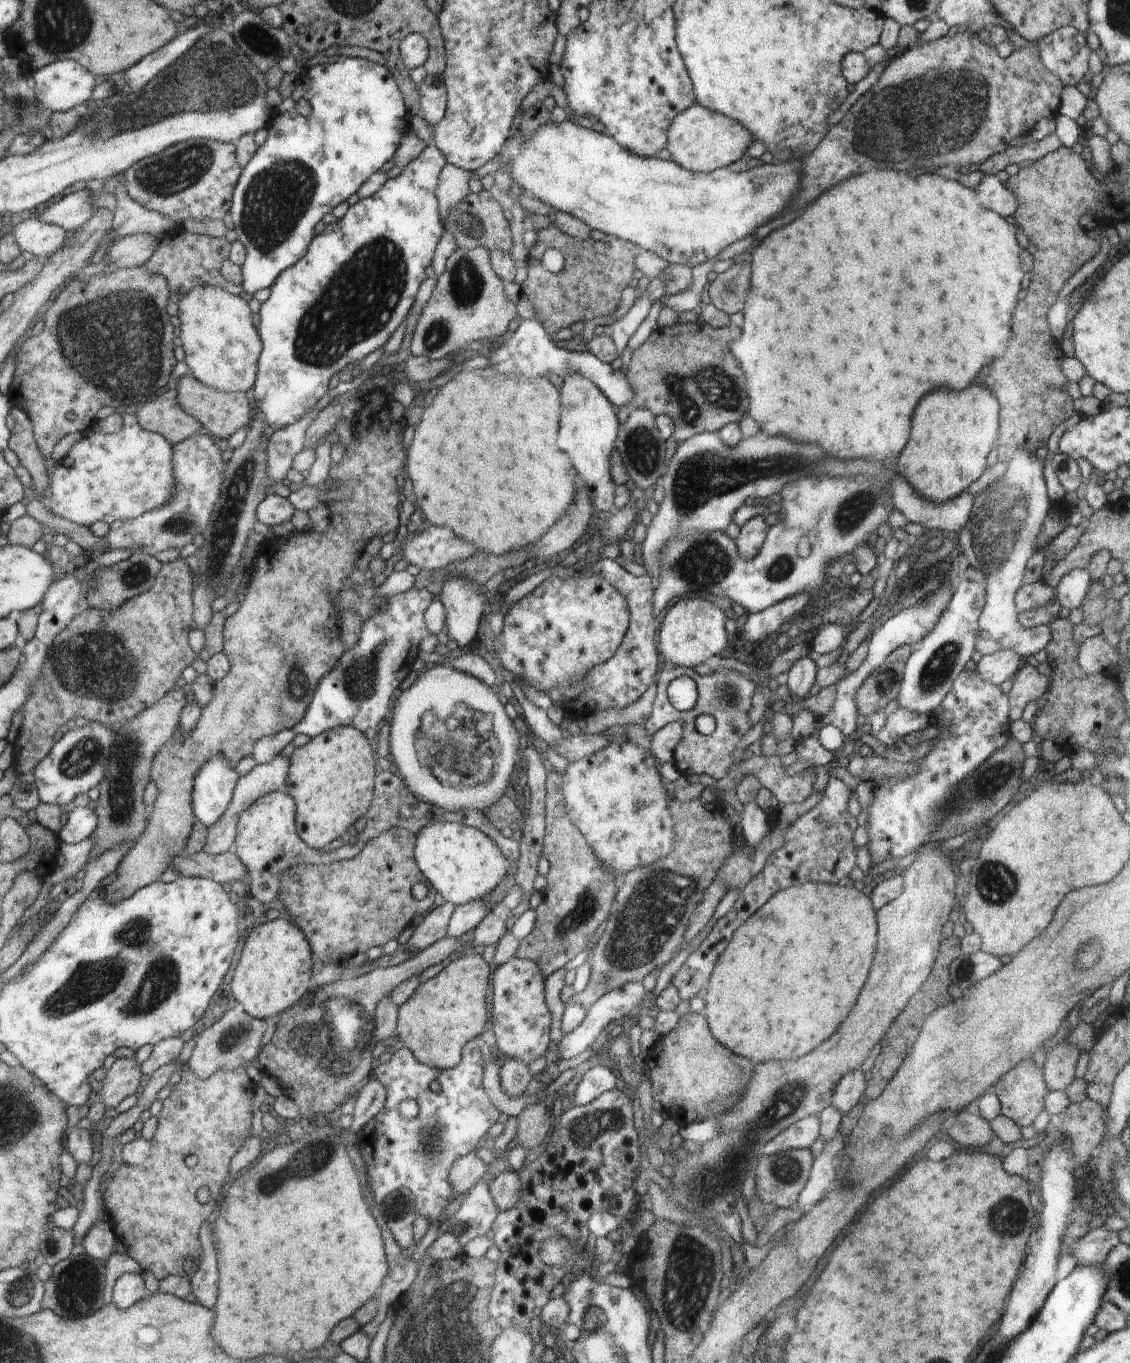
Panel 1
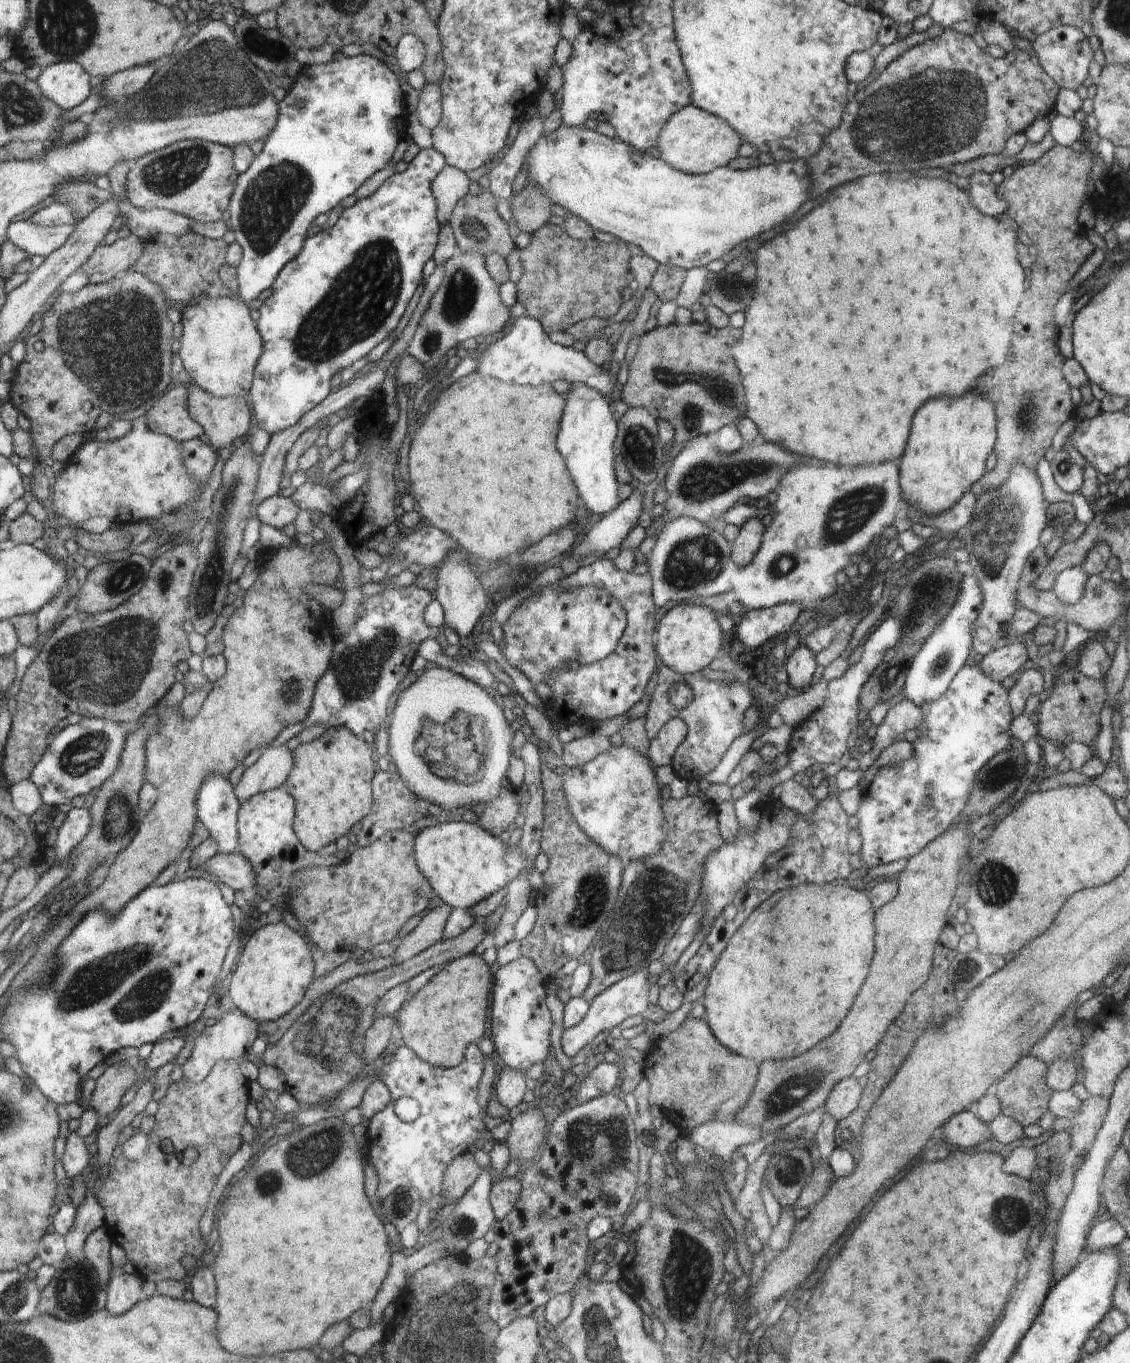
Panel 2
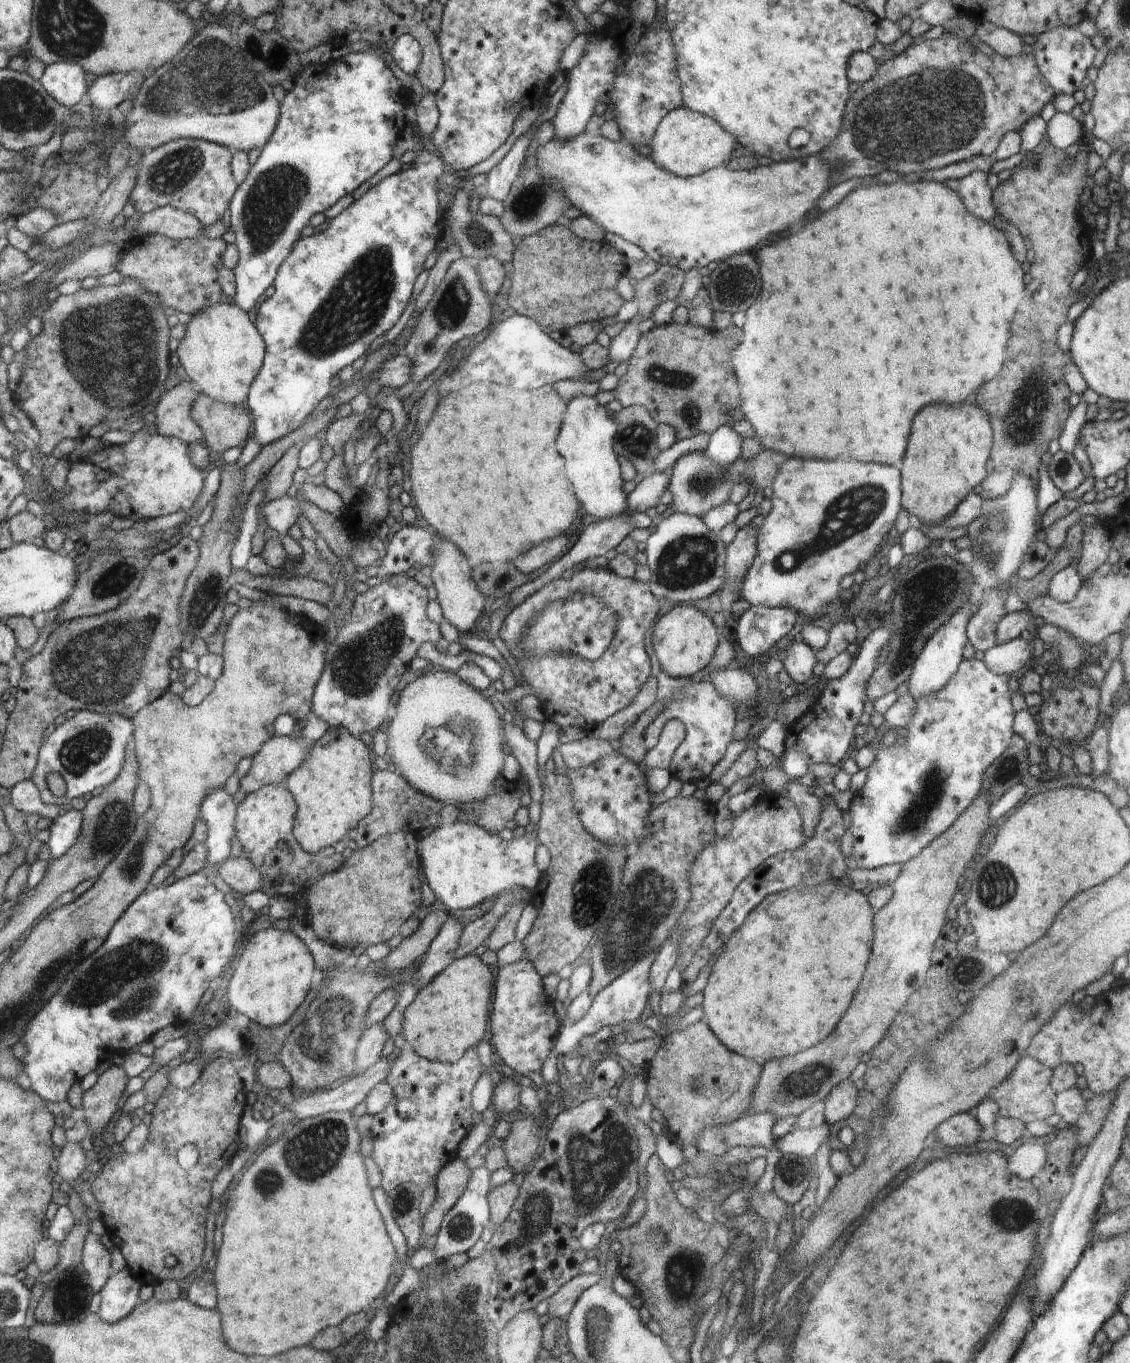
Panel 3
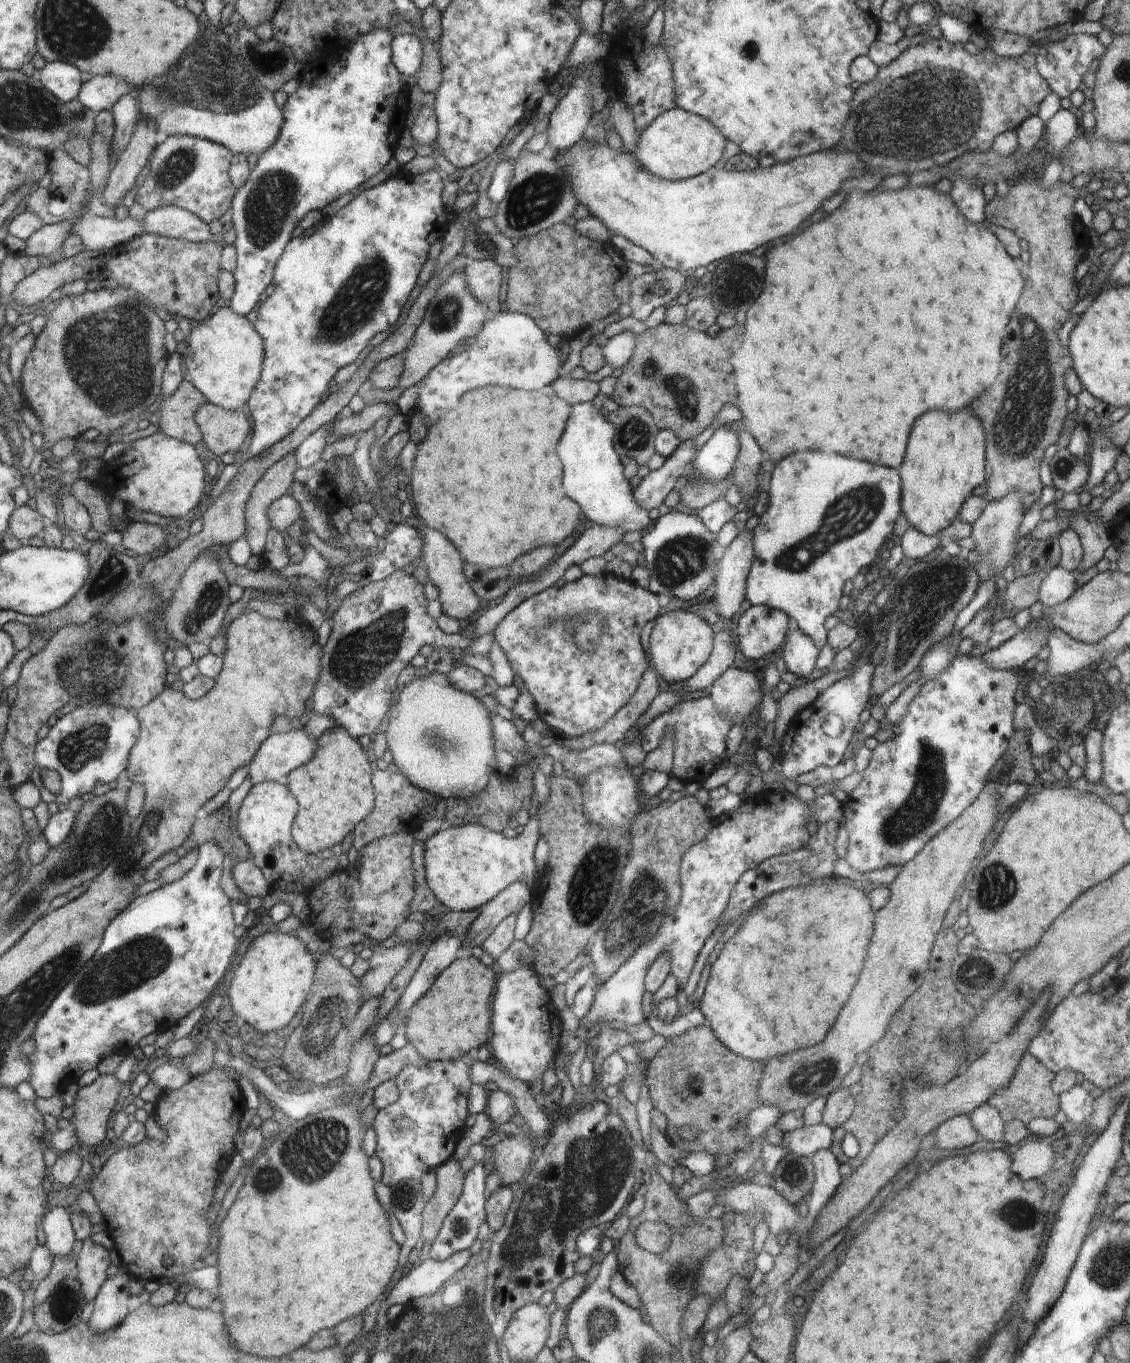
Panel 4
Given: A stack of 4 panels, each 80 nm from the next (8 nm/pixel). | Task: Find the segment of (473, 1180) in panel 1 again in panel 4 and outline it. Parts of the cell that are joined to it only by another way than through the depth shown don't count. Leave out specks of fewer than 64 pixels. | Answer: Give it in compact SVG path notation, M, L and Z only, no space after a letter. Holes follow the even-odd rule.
M454 1159L435 1169L437 1188L434 1196L426 1201L423 1207L423 1224L421 1239L434 1241L442 1228L442 1222L448 1217L463 1192L465 1173Z

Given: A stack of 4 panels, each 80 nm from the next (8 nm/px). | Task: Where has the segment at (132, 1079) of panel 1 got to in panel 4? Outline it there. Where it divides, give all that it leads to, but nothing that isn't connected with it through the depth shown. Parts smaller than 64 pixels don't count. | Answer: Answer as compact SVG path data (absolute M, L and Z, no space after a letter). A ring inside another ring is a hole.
M100 1075L92 1084L80 1088L74 1102L71 1125L82 1146L94 1147L106 1138L110 1114L118 1102L118 1092L124 1088L117 1078Z

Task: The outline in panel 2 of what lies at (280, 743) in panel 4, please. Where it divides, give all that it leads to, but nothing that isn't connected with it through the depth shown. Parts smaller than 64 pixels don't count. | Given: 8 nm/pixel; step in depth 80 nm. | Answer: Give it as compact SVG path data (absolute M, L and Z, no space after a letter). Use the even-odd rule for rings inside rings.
M284 745L268 747L252 766L246 767L238 784L233 786L239 806L257 794L283 788L293 764L293 754Z

